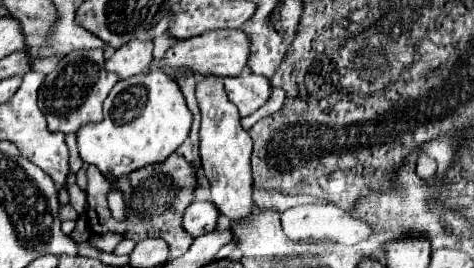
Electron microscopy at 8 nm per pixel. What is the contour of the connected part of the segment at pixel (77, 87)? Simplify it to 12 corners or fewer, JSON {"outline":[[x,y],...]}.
{"outline":[[103,49],[71,51],[39,87],[49,129],[101,121],[119,77]]}

